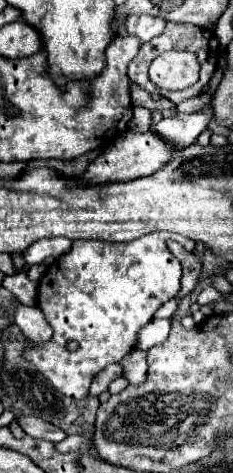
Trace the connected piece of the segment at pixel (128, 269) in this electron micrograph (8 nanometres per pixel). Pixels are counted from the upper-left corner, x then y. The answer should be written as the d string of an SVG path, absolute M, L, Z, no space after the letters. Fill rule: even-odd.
M152 232L122 244L74 240L70 252L48 268L38 284L38 300L48 324L54 328L54 338L46 344L28 342L24 356L64 396L84 398L94 374L112 362L120 362L134 348L138 330L152 320L164 302L176 296L182 264L166 246L170 238L186 250L194 250L192 240L172 232ZM68 342L78 342L78 350L66 350Z

